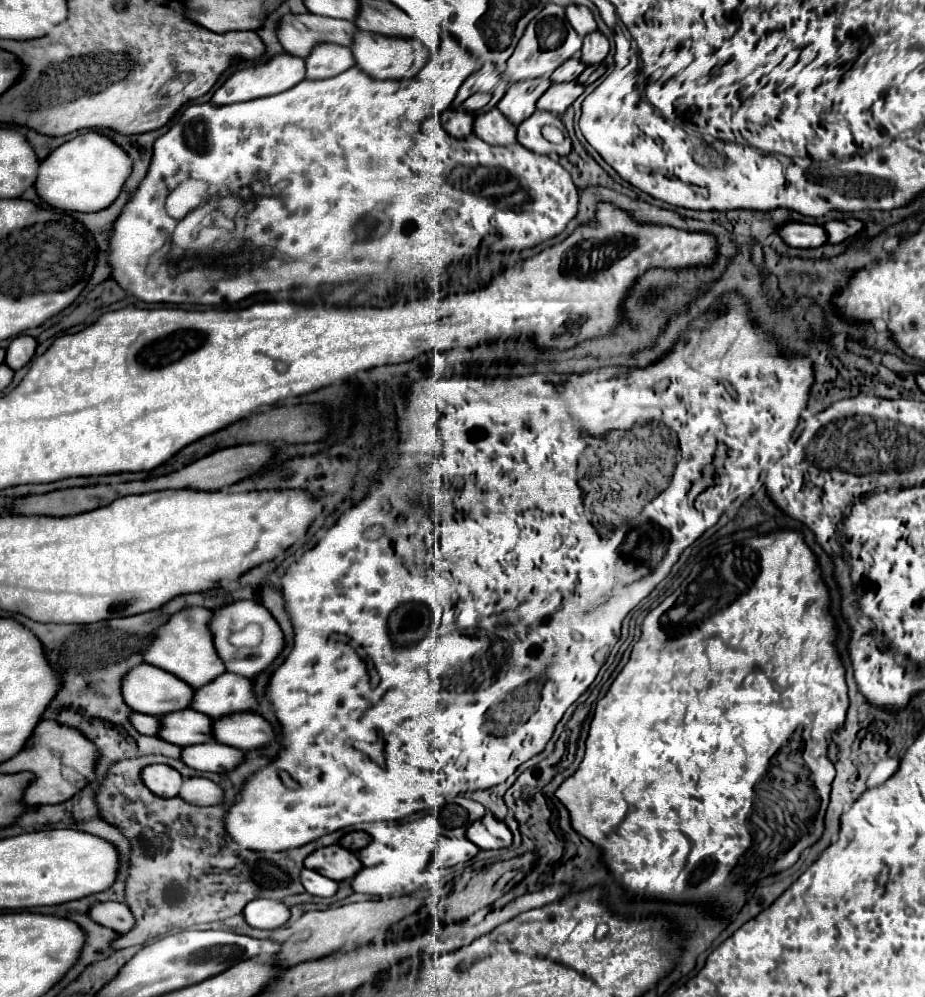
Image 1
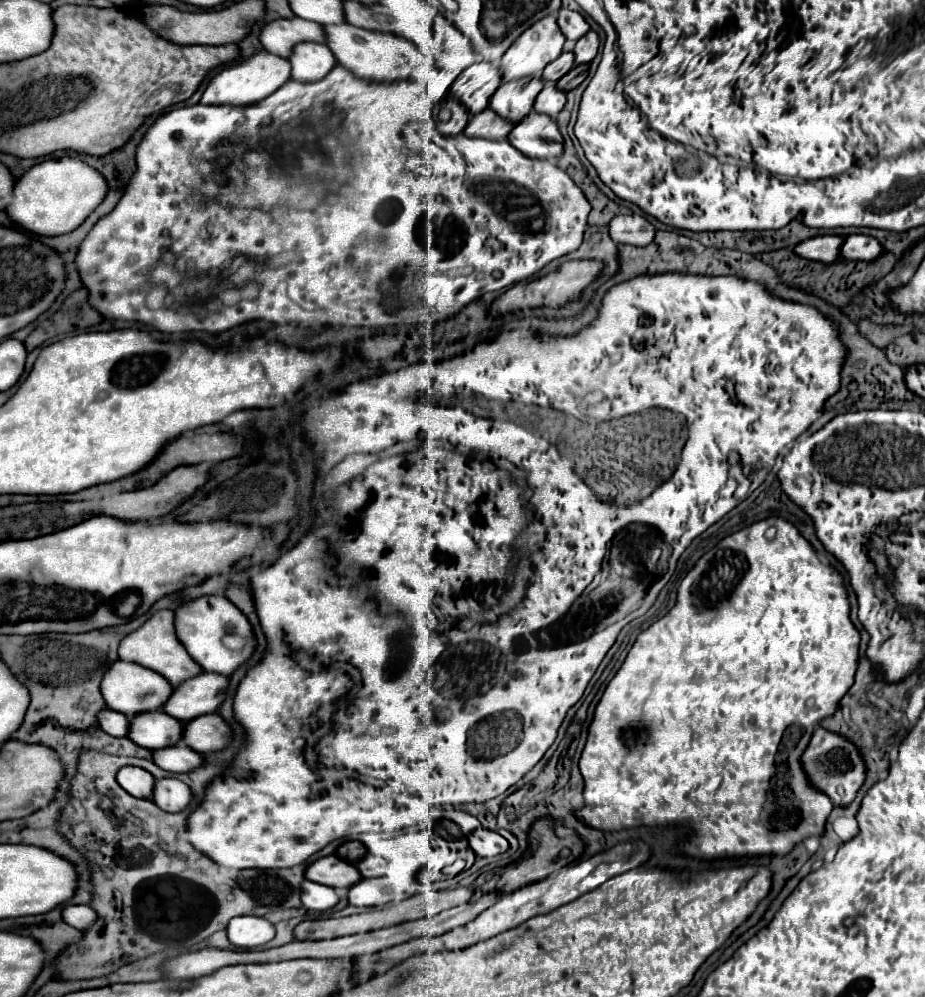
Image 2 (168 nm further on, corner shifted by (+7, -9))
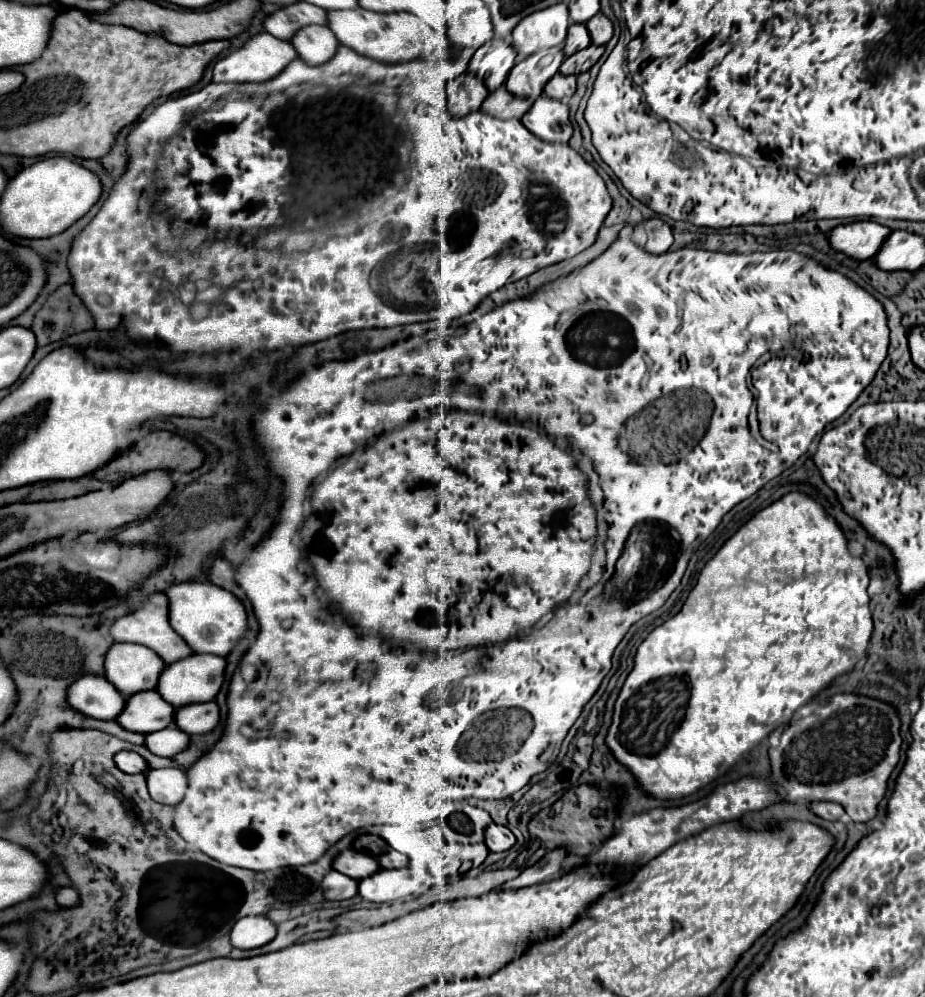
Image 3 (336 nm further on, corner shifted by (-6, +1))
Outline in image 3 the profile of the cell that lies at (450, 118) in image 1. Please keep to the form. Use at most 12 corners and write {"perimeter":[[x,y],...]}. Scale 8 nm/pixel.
{"perimeter":[[471,74],[447,82],[447,108],[463,118],[481,108],[489,90]]}

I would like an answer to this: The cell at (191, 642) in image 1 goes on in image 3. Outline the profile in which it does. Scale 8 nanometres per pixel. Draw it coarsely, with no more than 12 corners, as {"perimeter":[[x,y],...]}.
{"perimeter":[[169,600],[149,602],[119,618],[115,642],[143,644],[167,664],[193,654],[169,624]]}

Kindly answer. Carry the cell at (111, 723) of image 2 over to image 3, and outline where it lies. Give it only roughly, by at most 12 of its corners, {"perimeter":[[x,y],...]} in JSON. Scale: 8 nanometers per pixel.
{"perimeter":[[105,676],[75,682],[67,700],[99,720],[117,720],[125,698]]}

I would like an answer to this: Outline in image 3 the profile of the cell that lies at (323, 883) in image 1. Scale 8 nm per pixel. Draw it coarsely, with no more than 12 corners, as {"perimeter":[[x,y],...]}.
{"perimeter":[[331,870],[321,886],[327,900],[357,894],[357,880]]}

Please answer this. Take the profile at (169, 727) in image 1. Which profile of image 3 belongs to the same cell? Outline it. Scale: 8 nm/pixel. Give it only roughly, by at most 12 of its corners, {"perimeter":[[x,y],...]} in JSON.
{"perimeter":[[153,690],[129,698],[117,722],[131,732],[167,728],[175,708]]}

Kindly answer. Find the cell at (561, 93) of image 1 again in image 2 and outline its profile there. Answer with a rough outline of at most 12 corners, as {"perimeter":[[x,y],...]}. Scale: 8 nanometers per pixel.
{"perimeter":[[546,82],[534,110],[556,116],[566,96],[556,84]]}

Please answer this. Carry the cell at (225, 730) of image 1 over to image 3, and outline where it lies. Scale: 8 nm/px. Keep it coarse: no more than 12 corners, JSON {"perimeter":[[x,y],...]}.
{"perimeter":[[217,702],[183,706],[175,724],[207,734],[219,724]]}

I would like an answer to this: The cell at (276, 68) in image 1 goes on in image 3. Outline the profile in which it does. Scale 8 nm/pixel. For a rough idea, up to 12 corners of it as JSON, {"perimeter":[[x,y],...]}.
{"perimeter":[[267,32],[221,58],[213,82],[267,82],[297,58]]}

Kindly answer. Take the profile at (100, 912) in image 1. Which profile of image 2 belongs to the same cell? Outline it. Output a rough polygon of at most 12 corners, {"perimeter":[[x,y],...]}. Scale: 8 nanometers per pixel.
{"perimeter":[[64,906],[62,920],[86,930],[96,918],[90,906]]}

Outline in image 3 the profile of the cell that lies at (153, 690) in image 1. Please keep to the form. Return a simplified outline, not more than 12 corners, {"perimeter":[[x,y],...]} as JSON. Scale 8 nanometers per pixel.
{"perimeter":[[115,644],[105,676],[125,696],[155,690],[165,662]]}

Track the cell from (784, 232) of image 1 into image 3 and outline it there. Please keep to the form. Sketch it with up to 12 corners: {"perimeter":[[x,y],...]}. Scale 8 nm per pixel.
{"perimeter":[[877,222],[839,224],[829,244],[855,260],[873,258],[891,230]]}

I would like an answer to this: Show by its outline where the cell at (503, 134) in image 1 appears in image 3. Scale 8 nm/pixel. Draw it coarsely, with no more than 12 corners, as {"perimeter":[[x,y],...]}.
{"perimeter":[[491,92],[481,110],[493,118],[523,118],[533,102]]}

